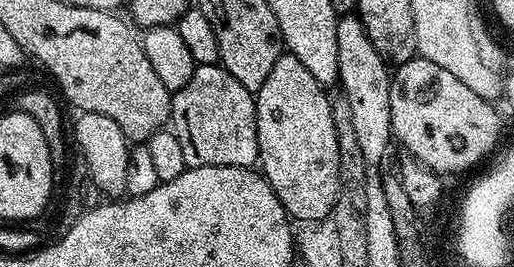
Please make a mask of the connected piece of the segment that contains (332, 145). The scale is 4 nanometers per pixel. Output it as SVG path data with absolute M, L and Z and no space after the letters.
M286 52L273 64L269 80L255 94L258 165L296 223L326 218L338 196L336 111L331 110L327 94L323 85L313 80L309 68Z

